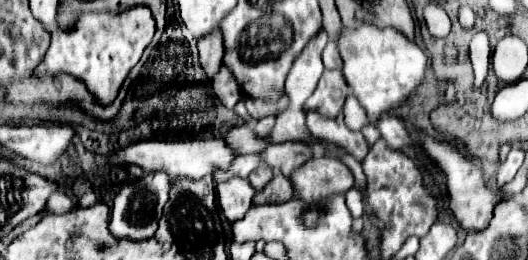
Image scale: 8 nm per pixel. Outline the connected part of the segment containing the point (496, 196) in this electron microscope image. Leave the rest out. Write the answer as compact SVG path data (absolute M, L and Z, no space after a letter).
M423 136L423 148L427 150L427 154L437 162L439 170L445 176L445 184L449 190L449 206L455 214L455 218L459 220L459 224L463 228L473 228L473 230L483 230L487 226L487 222L491 220L491 212L495 208L497 202L501 202L501 194L499 190L493 190L487 186L487 182L483 180L481 168L477 168L471 160L463 158L449 142L437 142L429 136Z

